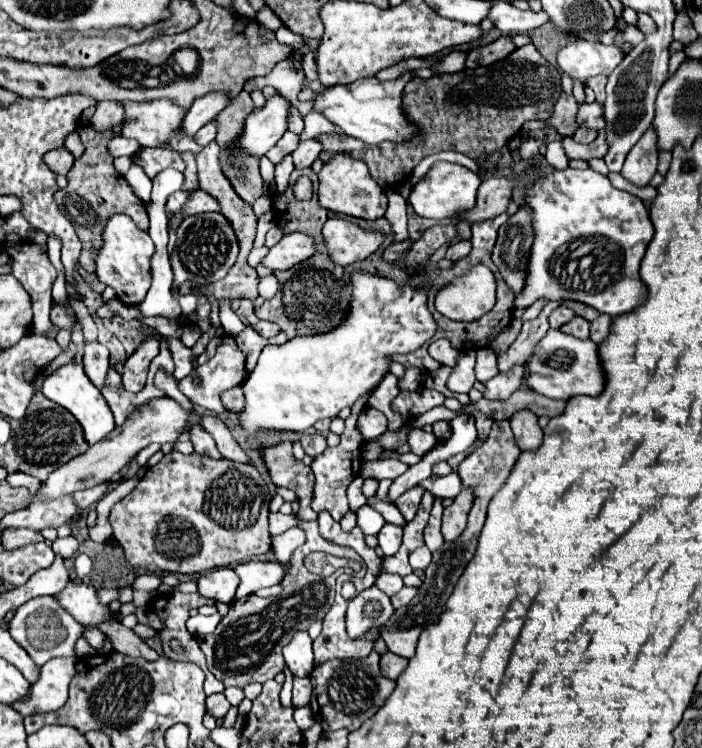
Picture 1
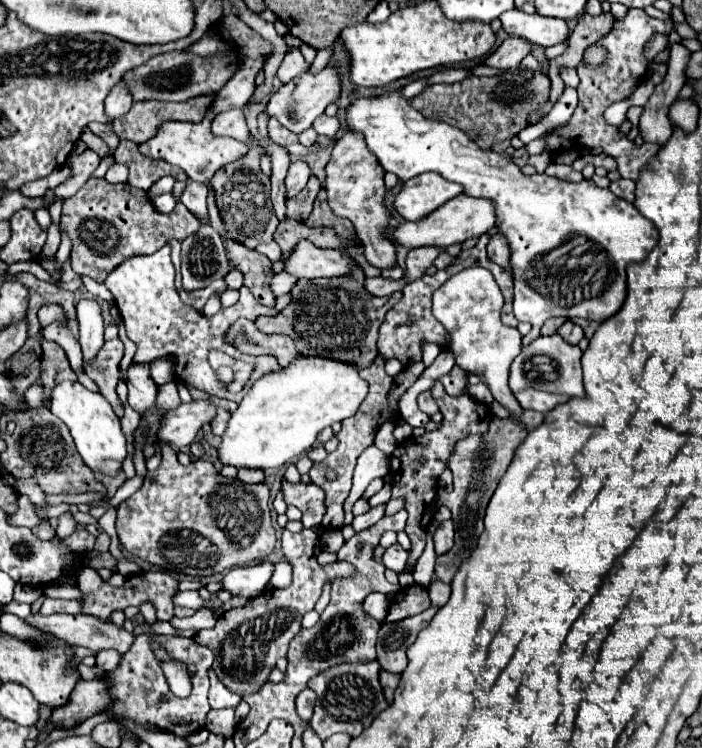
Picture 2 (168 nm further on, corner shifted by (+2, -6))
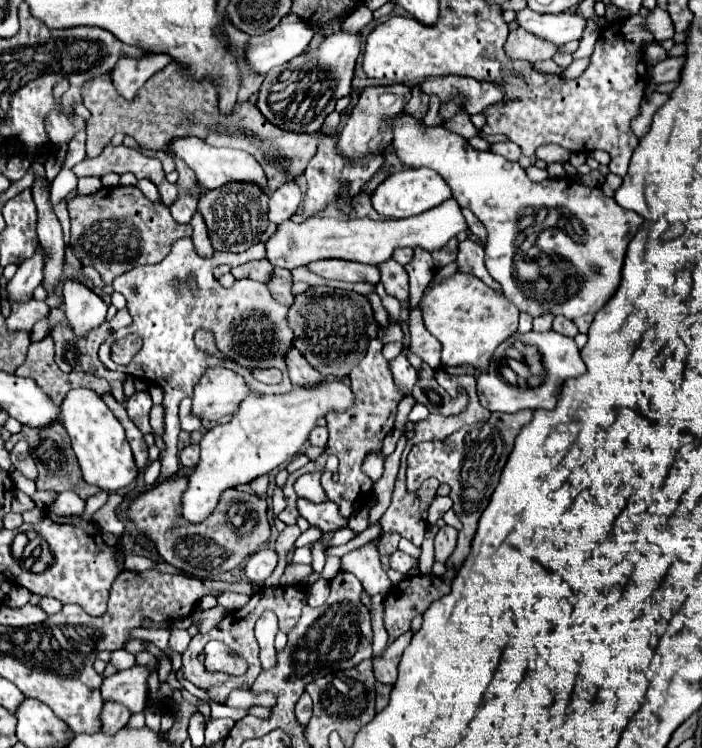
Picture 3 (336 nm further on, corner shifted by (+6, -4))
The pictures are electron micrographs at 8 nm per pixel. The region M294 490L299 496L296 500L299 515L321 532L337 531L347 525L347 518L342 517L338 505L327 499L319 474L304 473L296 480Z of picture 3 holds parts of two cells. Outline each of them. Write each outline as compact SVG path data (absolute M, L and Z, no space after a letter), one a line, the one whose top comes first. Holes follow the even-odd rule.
M304 473L296 480L294 490L300 498L307 498L316 503L323 502L327 499L327 496L321 487L319 474Z
M298 497L296 506L298 506L299 515L323 533L330 530L337 531L347 525L347 518L342 517L338 505L332 500L326 499L316 503L307 498Z

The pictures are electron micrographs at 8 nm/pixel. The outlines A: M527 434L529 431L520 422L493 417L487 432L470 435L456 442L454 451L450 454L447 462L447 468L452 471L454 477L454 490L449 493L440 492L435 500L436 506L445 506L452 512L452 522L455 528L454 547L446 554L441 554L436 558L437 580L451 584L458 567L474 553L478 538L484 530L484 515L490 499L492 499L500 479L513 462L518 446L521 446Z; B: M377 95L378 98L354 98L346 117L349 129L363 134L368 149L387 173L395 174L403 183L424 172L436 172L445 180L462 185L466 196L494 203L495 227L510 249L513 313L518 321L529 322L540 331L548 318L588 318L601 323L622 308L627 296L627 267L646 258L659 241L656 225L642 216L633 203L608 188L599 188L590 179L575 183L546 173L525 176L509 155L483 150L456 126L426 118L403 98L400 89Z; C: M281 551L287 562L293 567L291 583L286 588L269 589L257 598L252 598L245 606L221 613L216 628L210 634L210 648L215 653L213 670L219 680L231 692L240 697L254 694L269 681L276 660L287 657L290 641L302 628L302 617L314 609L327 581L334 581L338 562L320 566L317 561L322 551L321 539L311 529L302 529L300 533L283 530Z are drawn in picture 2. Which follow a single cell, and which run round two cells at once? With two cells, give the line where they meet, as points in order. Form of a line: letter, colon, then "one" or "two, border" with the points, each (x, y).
A: one
B: one
C: one

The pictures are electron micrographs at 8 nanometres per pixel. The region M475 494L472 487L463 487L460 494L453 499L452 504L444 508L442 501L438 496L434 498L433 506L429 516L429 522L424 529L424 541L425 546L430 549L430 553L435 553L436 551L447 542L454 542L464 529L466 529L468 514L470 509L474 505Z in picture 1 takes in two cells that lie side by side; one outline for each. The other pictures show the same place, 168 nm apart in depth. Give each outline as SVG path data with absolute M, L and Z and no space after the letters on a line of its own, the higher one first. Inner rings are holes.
M463 487L452 504L444 508L441 531L447 542L454 542L466 529L468 514L474 505L475 494L472 487Z
M438 496L434 498L433 506L429 516L429 522L424 529L425 546L430 549L430 553L436 551L445 544L445 538L441 531L441 521L443 516L444 507L442 501Z

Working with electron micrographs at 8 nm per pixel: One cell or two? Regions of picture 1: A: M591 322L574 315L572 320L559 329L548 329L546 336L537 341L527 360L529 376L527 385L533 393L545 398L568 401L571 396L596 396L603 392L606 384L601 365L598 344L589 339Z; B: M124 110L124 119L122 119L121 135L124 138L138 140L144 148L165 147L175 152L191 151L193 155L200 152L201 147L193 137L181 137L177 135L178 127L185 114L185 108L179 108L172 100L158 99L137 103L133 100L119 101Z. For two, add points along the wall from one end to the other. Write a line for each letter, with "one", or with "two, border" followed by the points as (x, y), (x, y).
A: two, border (558, 329), (573, 337), (588, 339)
B: one

